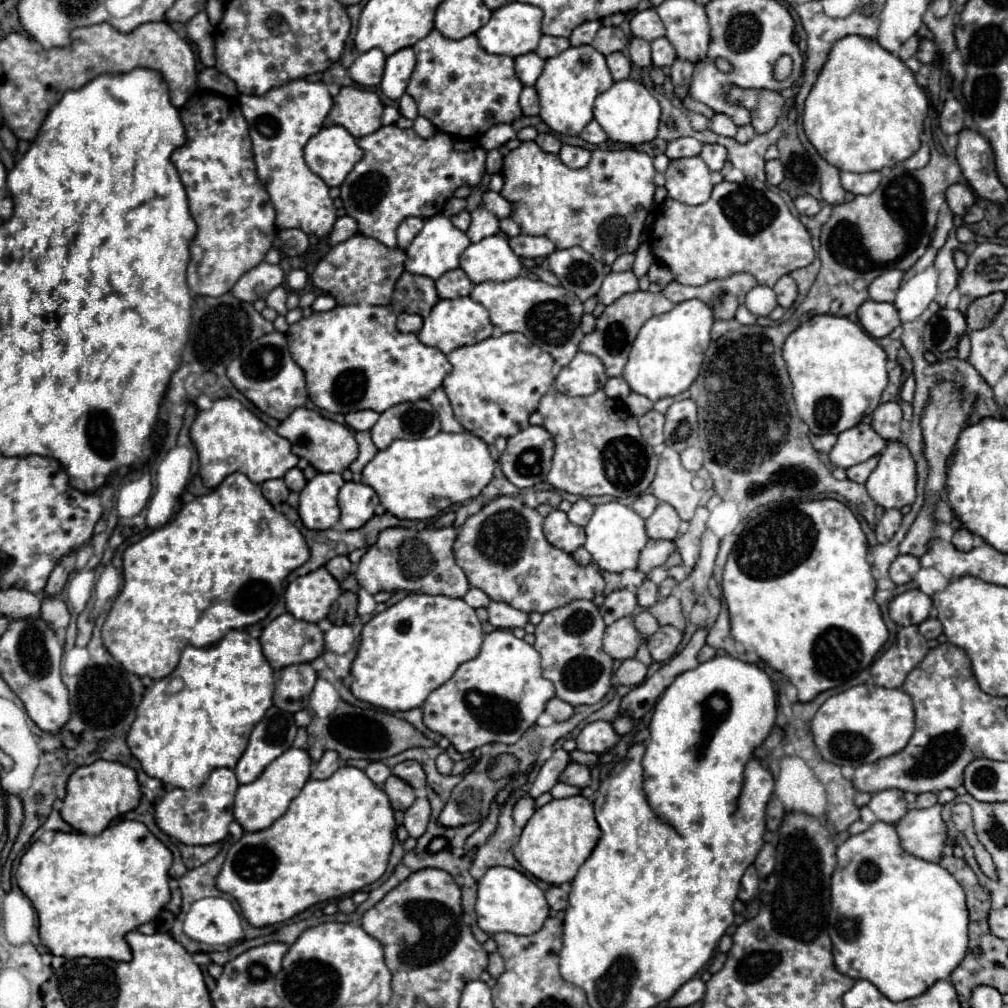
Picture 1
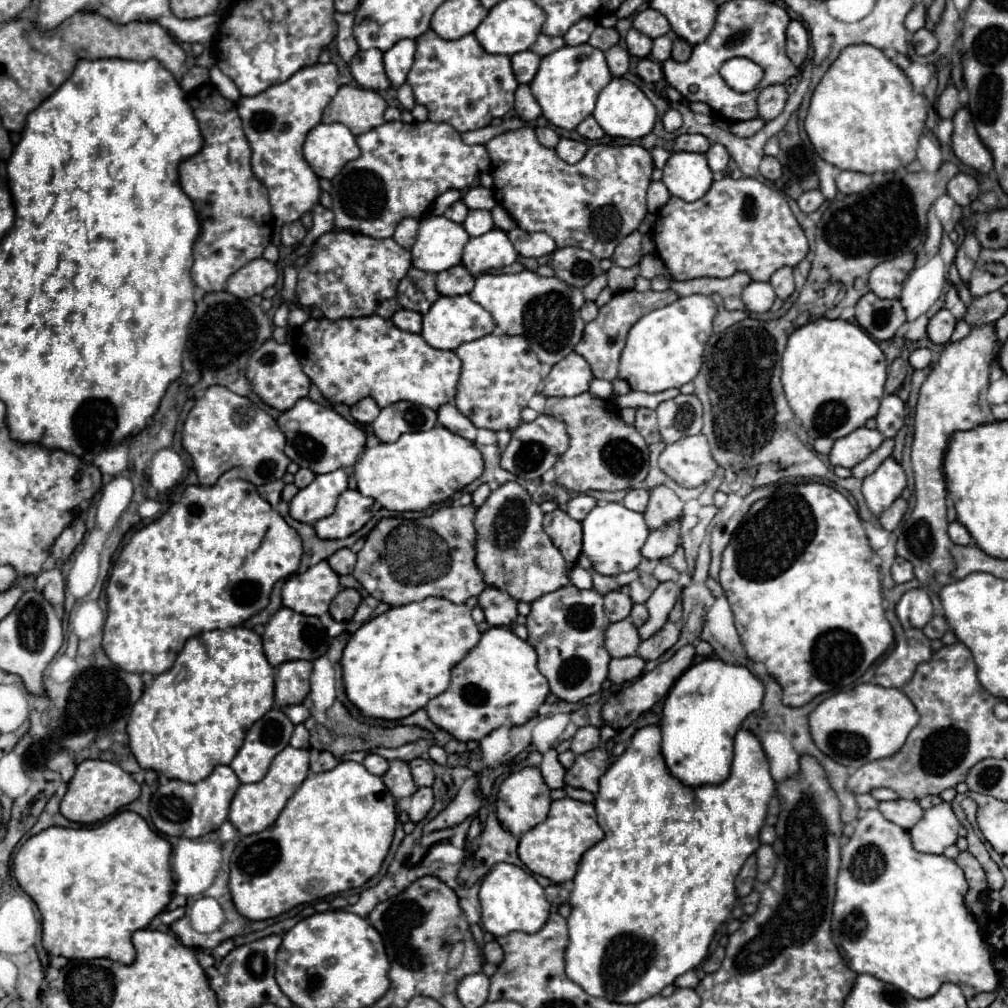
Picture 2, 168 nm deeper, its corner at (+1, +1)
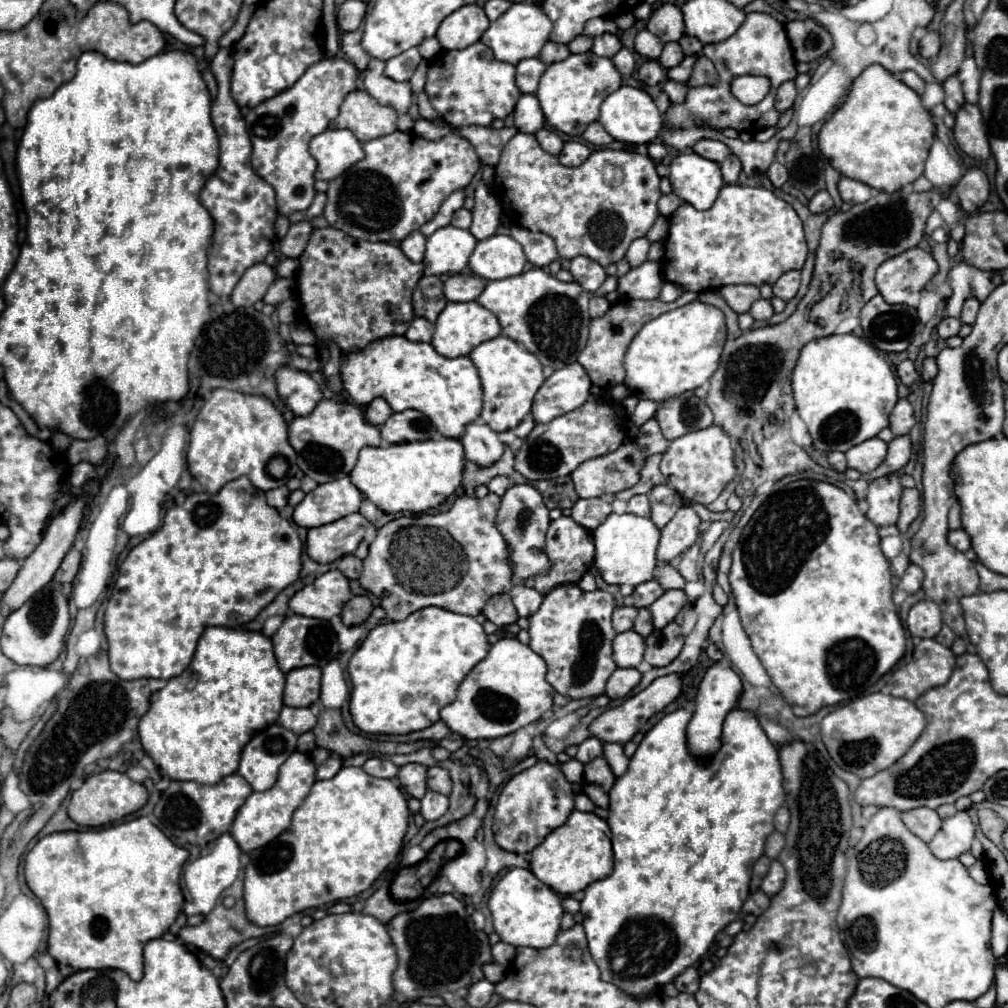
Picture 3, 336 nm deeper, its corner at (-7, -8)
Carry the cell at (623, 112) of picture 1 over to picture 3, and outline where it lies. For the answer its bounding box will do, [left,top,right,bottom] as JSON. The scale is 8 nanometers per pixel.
[600,86,662,144]

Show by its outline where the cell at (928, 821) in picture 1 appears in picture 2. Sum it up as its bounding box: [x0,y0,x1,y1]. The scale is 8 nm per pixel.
[908,803,960,855]

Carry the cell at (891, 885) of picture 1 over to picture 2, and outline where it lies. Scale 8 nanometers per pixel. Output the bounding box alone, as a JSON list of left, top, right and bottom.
[832,809,1000,999]

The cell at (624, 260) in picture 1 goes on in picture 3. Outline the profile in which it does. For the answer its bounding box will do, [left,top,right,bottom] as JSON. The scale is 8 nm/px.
[626,238,650,266]

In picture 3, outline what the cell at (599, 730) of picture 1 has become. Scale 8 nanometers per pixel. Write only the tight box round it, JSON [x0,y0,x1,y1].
[574,736,602,764]

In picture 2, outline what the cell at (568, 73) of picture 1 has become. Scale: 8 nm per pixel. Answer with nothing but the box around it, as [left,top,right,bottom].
[530,45,612,129]

